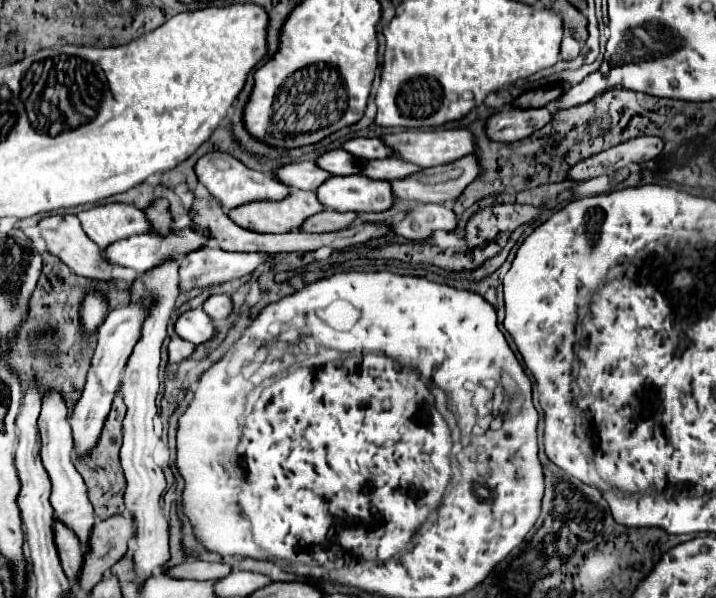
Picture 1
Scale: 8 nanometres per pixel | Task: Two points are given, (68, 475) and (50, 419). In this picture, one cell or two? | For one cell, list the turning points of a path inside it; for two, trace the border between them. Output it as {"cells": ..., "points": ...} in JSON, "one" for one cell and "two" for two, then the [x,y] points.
{"cells":"one","points":[[63,447]]}

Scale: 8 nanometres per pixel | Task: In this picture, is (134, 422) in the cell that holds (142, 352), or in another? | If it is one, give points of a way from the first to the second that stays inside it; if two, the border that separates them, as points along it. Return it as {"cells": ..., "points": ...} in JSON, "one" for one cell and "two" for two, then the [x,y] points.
{"cells":"one","points":[[140,387]]}

